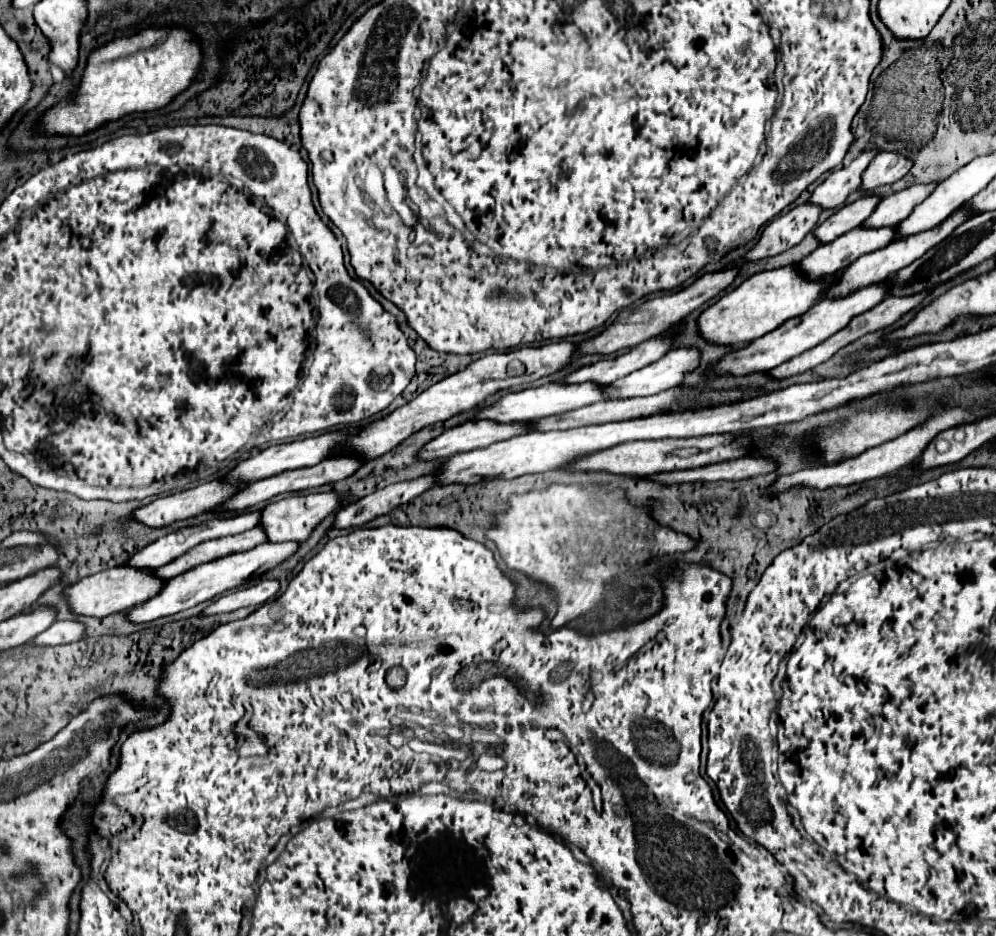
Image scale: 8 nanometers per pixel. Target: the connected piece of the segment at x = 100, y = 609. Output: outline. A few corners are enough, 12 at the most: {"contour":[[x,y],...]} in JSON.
{"contour":[[116,566],[66,590],[70,610],[108,616],[144,604],[166,580]]}

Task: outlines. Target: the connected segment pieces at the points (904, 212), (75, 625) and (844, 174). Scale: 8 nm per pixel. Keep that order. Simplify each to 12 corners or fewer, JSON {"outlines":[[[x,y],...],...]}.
{"outlines":[[[938,184],[886,196],[862,226],[892,226],[910,216]],[[58,620],[34,638],[36,646],[58,646],[82,640],[86,626]],[[864,150],[850,166],[830,172],[810,202],[822,208],[844,204],[860,188],[862,172],[878,152]]]}

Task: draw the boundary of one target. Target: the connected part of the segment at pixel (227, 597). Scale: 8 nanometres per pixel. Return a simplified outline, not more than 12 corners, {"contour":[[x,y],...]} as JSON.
{"contour":[[262,580],[256,586],[238,588],[204,614],[232,612],[242,606],[260,606],[280,592],[278,580]]}

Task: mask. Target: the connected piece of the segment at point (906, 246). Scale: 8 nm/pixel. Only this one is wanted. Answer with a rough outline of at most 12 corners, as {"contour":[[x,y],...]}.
{"contour":[[956,208],[926,232],[892,240],[842,270],[826,298],[886,280],[974,212]]}

